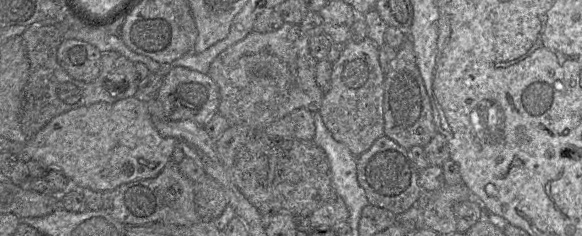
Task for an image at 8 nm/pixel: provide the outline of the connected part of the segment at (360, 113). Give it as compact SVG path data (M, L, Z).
M368 36L361 42L346 42L340 57L332 63L331 86L323 95L318 112L334 139L345 144L355 156L367 151L379 137L384 135L385 76L379 63L379 46Z

